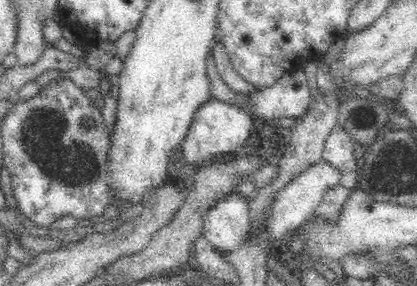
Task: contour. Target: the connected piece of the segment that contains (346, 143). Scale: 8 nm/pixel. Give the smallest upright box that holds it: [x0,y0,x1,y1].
[322,125,360,189]

